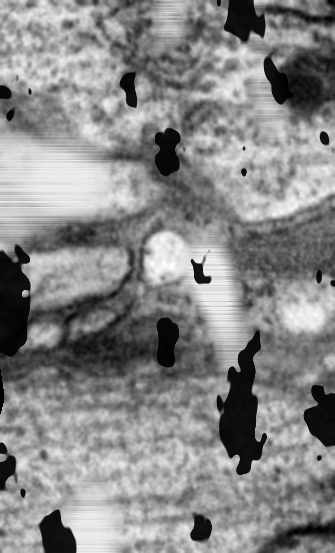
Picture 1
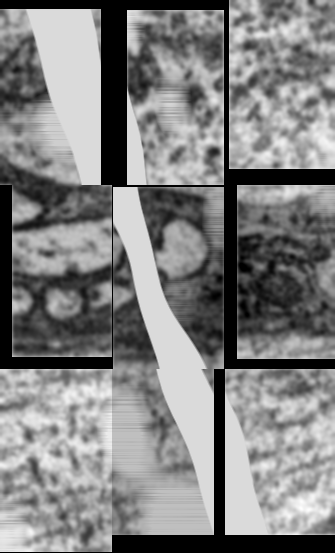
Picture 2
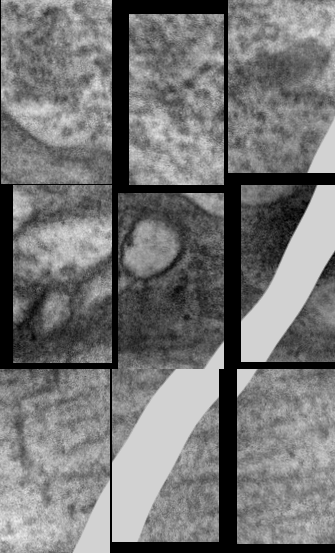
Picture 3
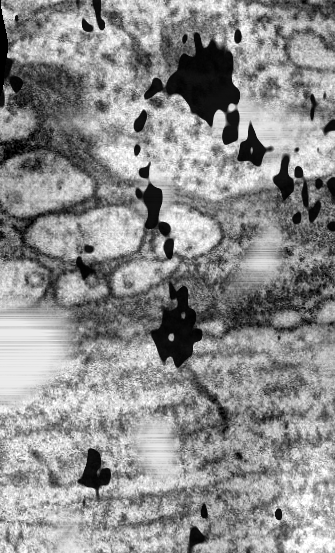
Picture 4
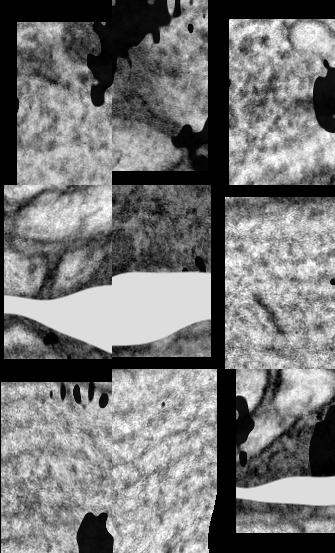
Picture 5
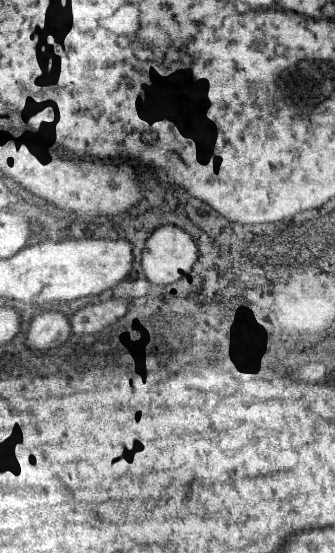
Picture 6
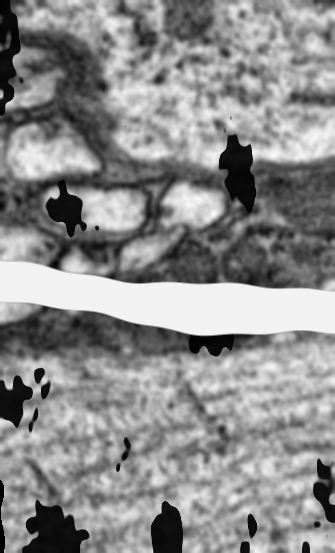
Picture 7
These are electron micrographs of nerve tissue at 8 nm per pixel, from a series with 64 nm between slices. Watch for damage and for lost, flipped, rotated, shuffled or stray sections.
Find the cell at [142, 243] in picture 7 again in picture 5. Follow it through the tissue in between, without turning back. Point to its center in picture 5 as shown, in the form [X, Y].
[254, 438]

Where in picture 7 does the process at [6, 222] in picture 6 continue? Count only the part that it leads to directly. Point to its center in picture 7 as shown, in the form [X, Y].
[40, 151]

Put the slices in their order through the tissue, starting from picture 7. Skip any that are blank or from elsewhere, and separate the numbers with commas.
7, 4, 5, 2, 3, 6, 1

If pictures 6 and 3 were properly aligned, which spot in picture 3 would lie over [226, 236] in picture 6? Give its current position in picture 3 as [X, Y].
[211, 234]

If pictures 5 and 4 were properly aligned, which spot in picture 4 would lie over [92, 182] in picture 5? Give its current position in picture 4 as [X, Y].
[188, 185]

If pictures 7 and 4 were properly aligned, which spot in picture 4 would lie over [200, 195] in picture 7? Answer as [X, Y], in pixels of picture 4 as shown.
[199, 219]

